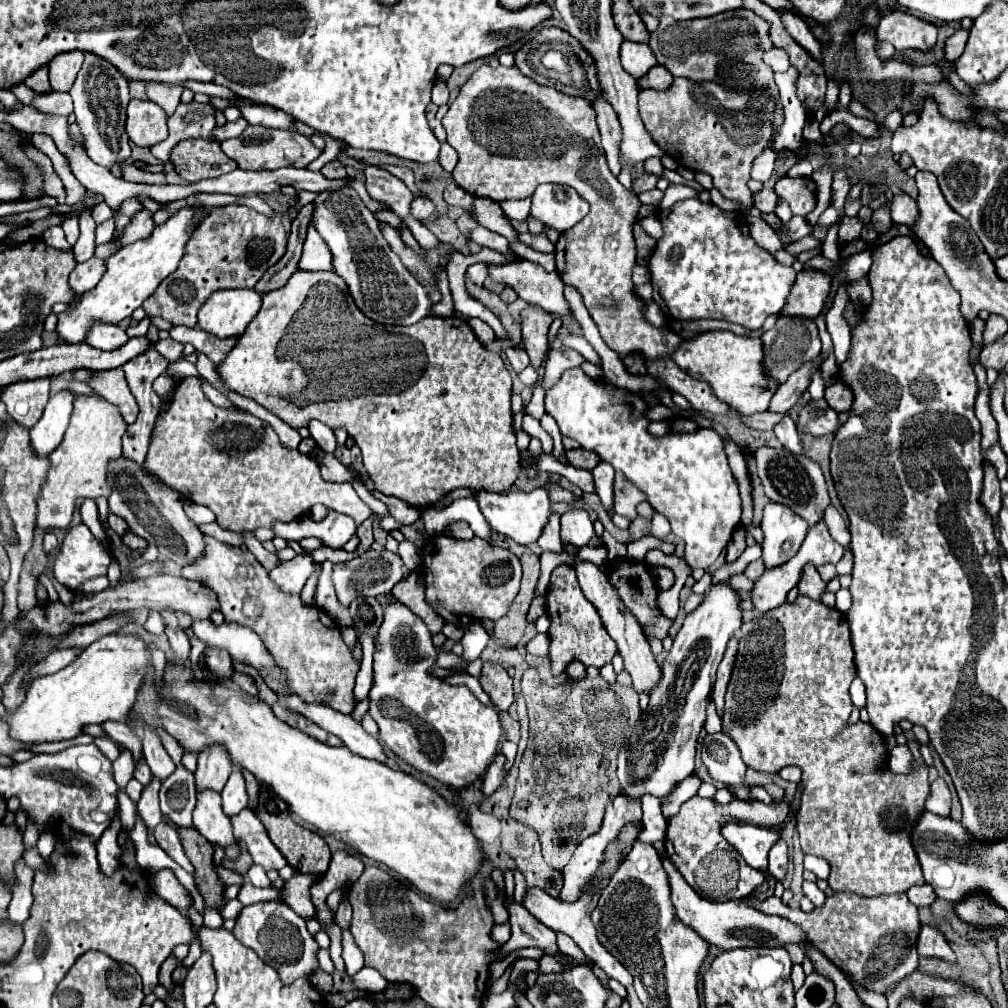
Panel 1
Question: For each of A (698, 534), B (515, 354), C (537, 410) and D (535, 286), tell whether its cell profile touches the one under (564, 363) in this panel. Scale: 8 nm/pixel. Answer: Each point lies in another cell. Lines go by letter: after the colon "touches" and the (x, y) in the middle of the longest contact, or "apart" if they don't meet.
A: touches (560, 376)
B: apart
C: touches (542, 379)
D: apart

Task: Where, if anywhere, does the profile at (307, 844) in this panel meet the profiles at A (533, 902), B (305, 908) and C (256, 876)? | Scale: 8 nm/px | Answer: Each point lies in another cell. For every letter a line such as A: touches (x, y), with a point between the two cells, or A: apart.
A: apart
B: touches (310, 872)
C: apart

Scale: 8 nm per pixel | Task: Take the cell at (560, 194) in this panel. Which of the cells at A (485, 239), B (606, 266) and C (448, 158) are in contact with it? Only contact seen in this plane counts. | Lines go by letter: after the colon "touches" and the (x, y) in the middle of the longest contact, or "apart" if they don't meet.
A: apart
B: touches (576, 192)
C: apart

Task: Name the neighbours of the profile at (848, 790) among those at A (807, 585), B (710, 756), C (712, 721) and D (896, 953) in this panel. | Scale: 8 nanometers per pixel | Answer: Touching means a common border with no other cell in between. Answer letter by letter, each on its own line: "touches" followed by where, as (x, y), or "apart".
A: touches (809, 598)
B: touches (737, 747)
C: touches (721, 723)
D: touches (869, 896)

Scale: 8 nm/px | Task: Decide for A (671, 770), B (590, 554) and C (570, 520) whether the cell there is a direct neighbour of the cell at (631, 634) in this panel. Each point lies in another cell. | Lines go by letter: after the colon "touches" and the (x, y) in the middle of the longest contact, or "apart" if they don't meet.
A: touches (657, 682)
B: touches (588, 560)
C: touches (571, 544)

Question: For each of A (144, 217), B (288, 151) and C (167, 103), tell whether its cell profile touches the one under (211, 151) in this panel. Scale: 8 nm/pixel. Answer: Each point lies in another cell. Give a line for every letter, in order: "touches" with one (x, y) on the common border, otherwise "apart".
A: apart
B: touches (228, 156)
C: apart

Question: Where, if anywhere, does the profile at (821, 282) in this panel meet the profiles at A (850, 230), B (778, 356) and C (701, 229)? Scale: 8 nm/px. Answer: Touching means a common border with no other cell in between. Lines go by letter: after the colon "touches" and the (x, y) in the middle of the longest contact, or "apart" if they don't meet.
A: apart
B: touches (798, 315)
C: touches (789, 292)

